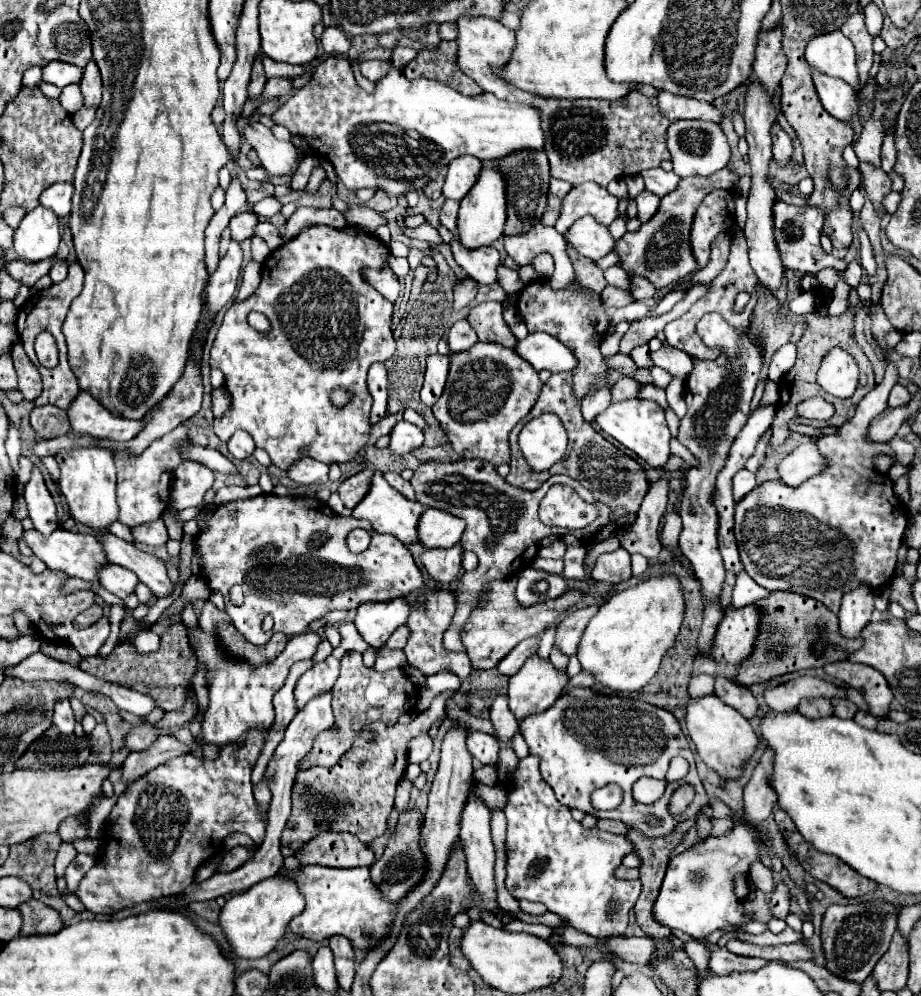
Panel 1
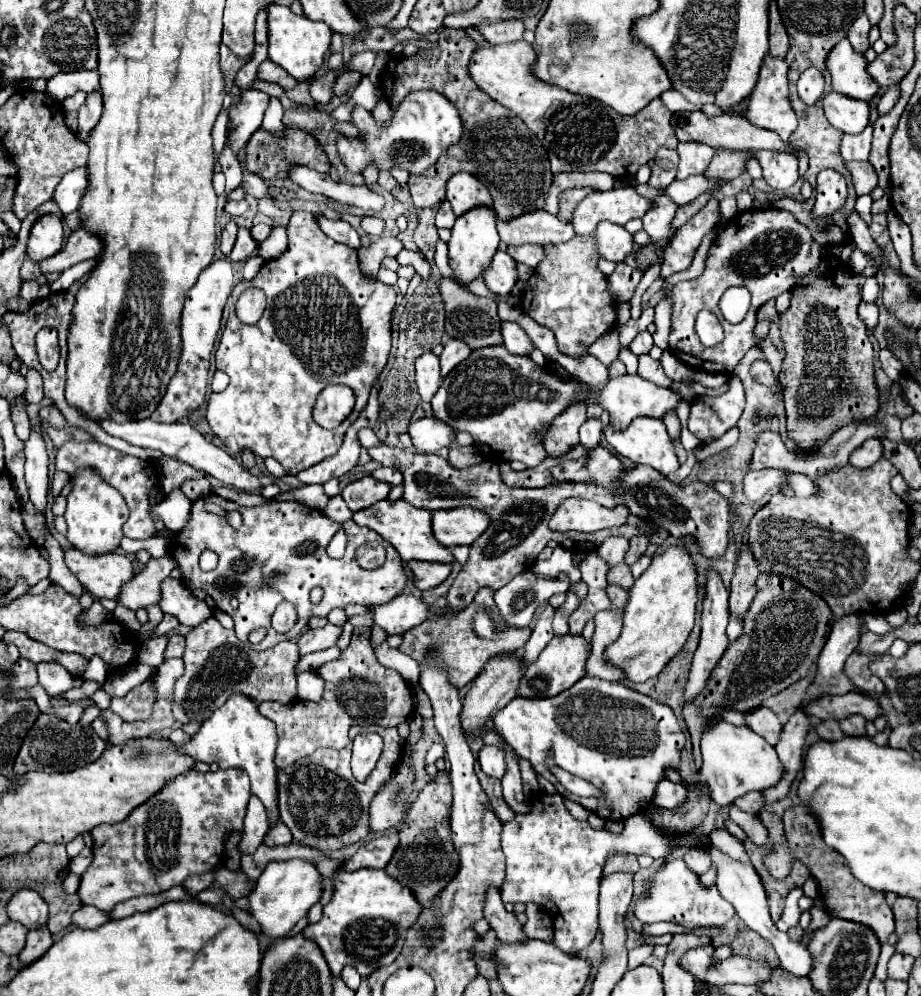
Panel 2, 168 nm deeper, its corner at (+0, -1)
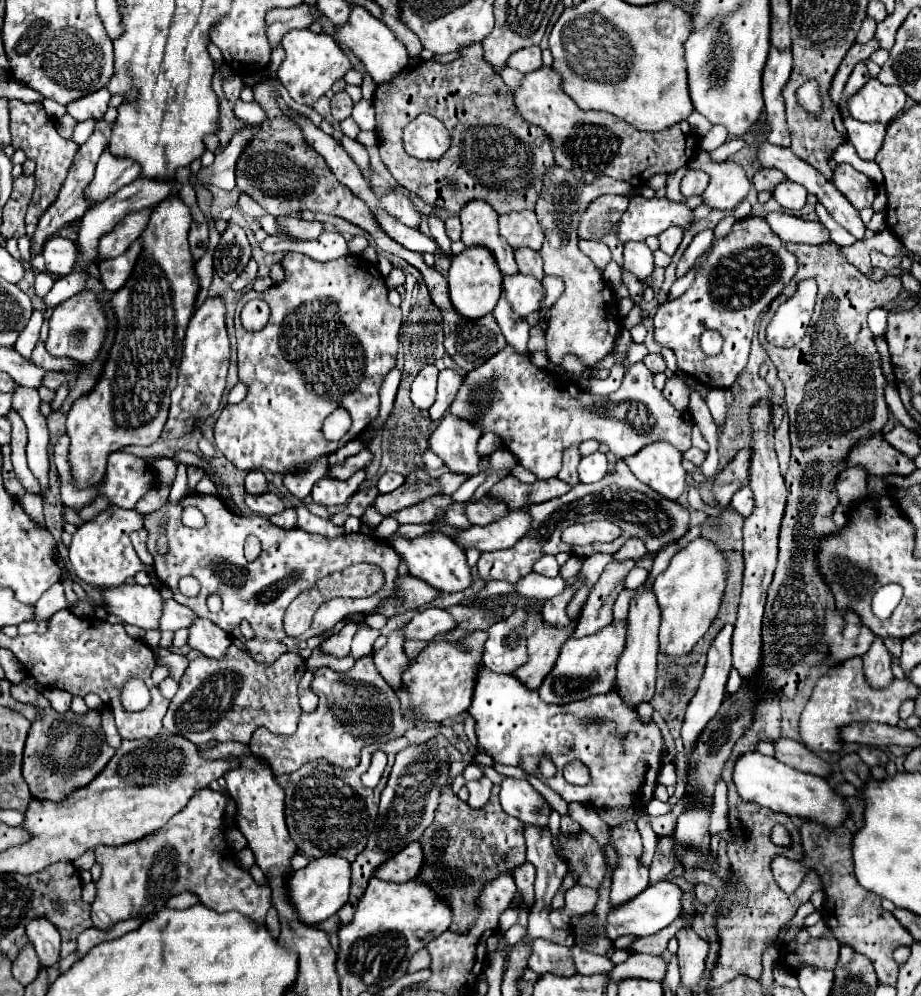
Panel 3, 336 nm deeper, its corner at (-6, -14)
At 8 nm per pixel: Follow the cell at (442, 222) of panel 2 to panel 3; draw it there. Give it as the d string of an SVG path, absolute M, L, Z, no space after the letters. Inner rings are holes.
M456 214L446 218L446 232L448 232L450 240L460 240L460 218Z

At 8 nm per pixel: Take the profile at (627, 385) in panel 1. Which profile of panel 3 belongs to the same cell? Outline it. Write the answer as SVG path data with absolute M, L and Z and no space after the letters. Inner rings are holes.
M504 346L494 358L478 366L476 370L468 372L452 406L450 412L458 418L480 422L484 426L484 432L496 432L502 438L504 448L508 448L516 458L518 464L522 464L526 470L534 472L540 480L548 480L558 476L562 468L562 454L574 444L580 444L584 440L596 440L600 444L606 444L612 454L618 458L628 458L638 454L644 446L650 442L670 442L680 452L686 452L690 448L690 430L692 430L692 416L690 412L676 410L660 390L656 390L652 382L652 372L644 366L644 362L636 362L628 368L624 374L622 386L610 394L610 396L596 396L586 390L582 390L576 382L568 382L566 378L560 378L544 368L536 368L530 362L528 354L518 354L512 346Z

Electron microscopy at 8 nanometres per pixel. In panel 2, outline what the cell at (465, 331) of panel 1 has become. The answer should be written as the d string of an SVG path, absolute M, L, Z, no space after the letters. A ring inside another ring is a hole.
M450 339L444 345L444 351L440 355L440 367L442 367L442 377L450 373L450 369L454 369L460 361L464 361L468 355L472 353L472 349L468 349L468 345L464 345L464 341L456 341Z

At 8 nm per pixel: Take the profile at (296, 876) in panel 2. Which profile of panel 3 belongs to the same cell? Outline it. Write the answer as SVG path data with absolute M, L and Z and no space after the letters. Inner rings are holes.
M322 856L316 860L310 860L310 864L302 870L296 870L290 874L288 880L288 894L290 902L296 908L302 922L318 924L332 914L336 914L348 900L350 894L350 862L342 856Z

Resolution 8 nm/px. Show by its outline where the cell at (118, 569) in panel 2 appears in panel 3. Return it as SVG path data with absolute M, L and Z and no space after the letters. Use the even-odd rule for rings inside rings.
M122 584L102 590L104 606L110 614L120 616L126 624L158 630L162 618L162 596L154 586Z

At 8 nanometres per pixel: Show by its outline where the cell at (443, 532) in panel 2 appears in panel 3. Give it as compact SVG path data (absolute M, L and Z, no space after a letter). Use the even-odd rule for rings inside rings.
M510 510L504 518L494 520L488 526L472 526L468 530L460 530L456 542L462 548L478 548L480 552L506 550L524 538L530 532L532 516L526 510Z

